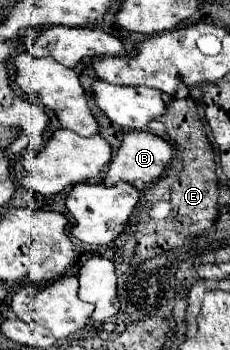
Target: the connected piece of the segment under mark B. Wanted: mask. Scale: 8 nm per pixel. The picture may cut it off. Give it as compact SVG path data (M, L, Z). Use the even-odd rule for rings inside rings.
M131 130L127 134L123 134L121 146L117 148L117 152L113 154L109 166L107 166L107 174L101 180L101 184L109 186L115 184L119 180L131 182L131 184L149 184L155 182L157 178L161 178L165 166L171 162L173 158L173 148L169 142L165 142L163 138L151 134L151 132L143 132L143 130Z

